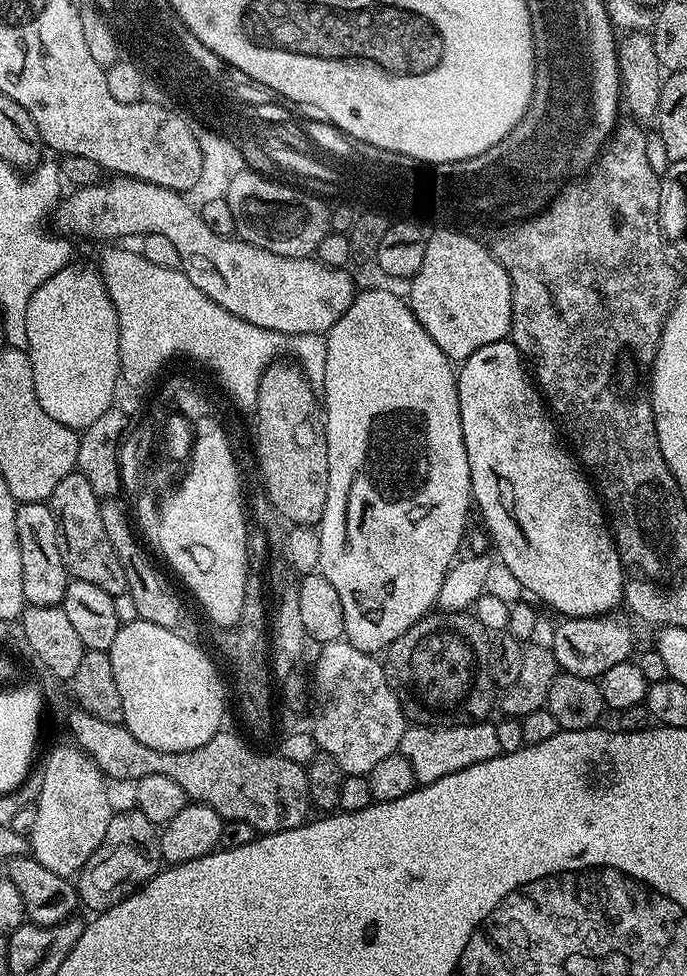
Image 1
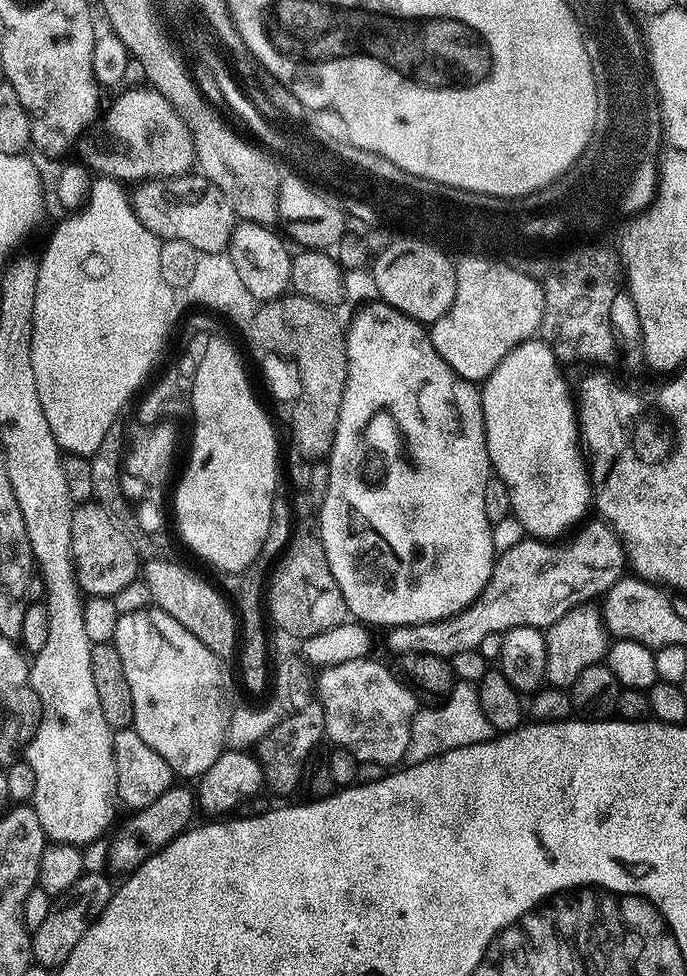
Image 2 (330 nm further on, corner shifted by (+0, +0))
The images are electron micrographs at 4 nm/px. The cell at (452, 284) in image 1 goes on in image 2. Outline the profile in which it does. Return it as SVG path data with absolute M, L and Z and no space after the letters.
M480 260L462 262L460 271L456 273L456 293L450 310L442 318L438 318L430 328L432 349L460 376L469 382L483 382L488 375L524 340L531 340L540 331L542 314L544 313L544 290L541 281L518 273L504 262L494 268L492 264L483 264Z

